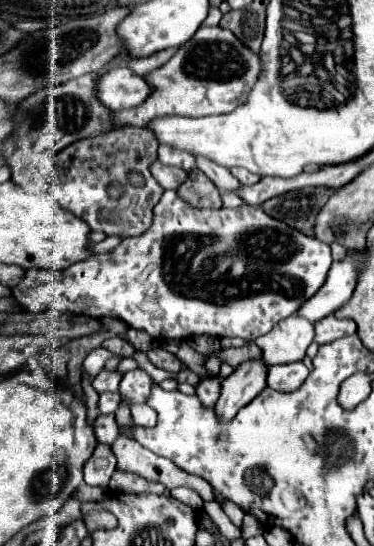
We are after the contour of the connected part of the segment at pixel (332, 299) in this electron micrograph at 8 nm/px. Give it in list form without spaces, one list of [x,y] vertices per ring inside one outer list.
[[[347,251],[345,261],[331,265],[327,283],[323,283],[323,287],[311,299],[307,299],[307,303],[303,303],[303,307],[297,311],[297,315],[305,317],[311,323],[317,323],[319,319],[331,315],[335,309],[339,309],[343,303],[347,303],[347,299],[351,299],[355,281],[357,281],[355,263],[351,263],[353,261],[351,253],[355,253],[355,251]]]

